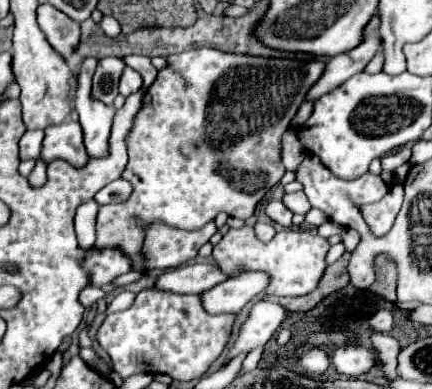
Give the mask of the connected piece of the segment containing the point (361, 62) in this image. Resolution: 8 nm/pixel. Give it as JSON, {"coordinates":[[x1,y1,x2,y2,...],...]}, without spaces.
{"coordinates":[[368,34,368,38,364,38,364,42,360,46,356,46,354,50,328,58,322,78,316,80,316,84,308,90,304,100,318,100,320,96,328,94,336,86,340,86,346,78,362,72,364,66,378,52,378,48,380,48,380,38,376,34]]}

